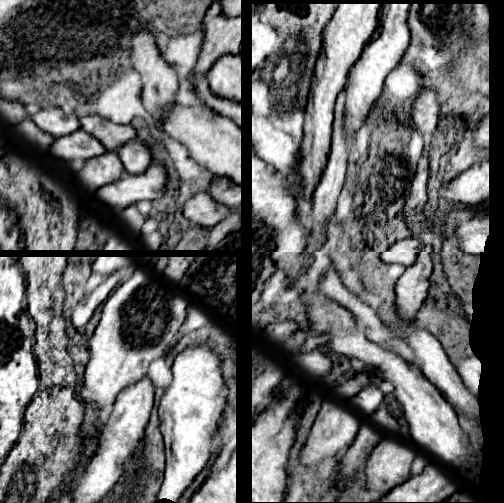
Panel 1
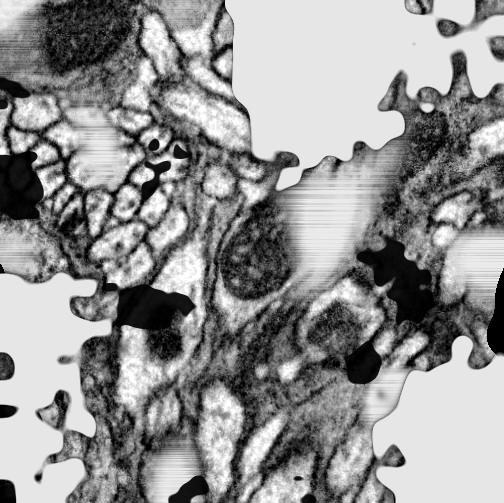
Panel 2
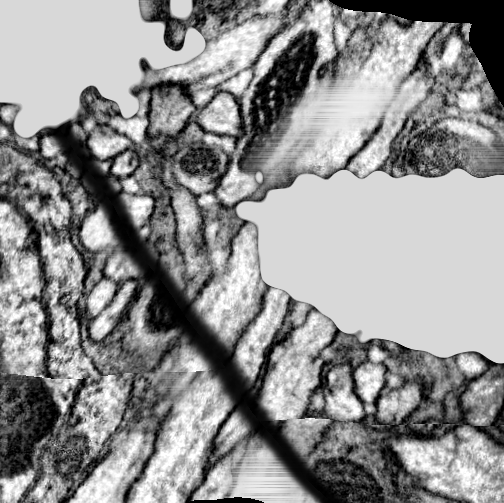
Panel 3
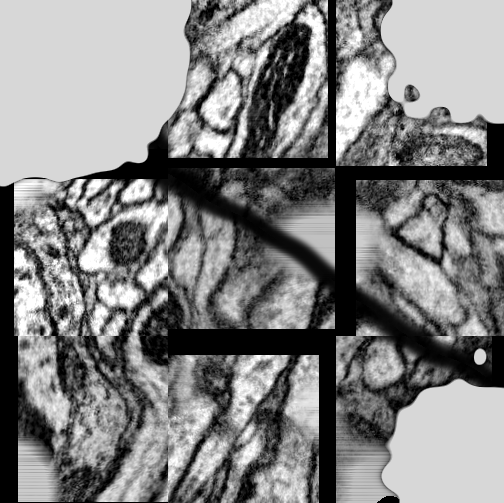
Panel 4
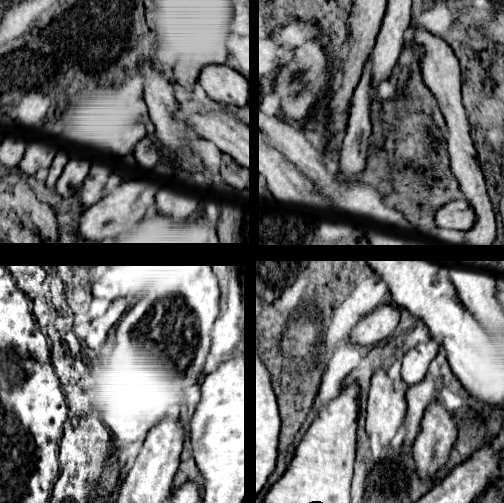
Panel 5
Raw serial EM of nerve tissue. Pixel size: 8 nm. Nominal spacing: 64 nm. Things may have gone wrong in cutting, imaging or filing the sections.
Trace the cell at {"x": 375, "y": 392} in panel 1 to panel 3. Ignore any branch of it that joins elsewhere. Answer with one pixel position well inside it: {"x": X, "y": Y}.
{"x": 370, "y": 378}

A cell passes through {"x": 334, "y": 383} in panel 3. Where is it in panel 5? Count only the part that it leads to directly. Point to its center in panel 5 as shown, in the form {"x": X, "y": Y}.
{"x": 386, "y": 410}

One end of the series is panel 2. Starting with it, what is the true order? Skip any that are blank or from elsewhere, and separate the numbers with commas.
2, 1, 5, 4, 3

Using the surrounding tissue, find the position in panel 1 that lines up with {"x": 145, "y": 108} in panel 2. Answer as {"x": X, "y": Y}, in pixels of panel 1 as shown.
{"x": 128, "y": 119}

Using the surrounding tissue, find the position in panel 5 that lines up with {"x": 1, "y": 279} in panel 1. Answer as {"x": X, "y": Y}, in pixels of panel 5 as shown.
{"x": 8, "y": 304}

